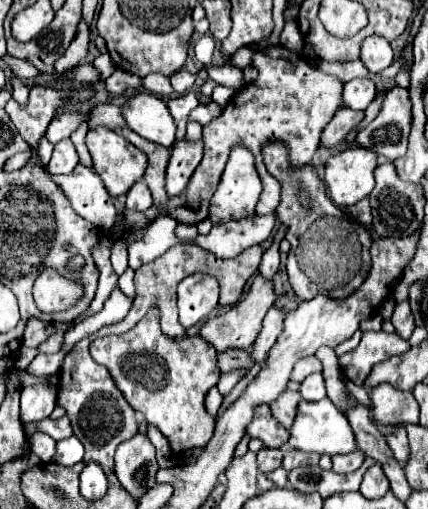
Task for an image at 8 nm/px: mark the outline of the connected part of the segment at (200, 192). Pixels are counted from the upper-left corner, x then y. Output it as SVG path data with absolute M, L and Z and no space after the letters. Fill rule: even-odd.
M269 46L257 50L253 56L253 66L259 70L259 78L251 84L245 84L239 94L233 96L231 102L225 106L221 116L203 126L205 154L201 164L193 172L187 188L179 196L171 196L165 210L159 210L155 206L151 206L147 214L125 210L125 234L133 234L147 228L163 212L177 220L177 224L199 224L201 220L205 220L209 216L211 196L221 180L225 162L229 158L229 150L237 142L245 144L253 153L259 178L263 182L263 192L259 196L255 212L259 216L275 212L281 200L281 184L267 172L263 164L263 146L273 140L281 141L288 147L288 160L293 167L309 164L315 150L319 148L321 130L341 106L343 82L339 82L335 76L317 70L307 58L293 54L283 46Z

